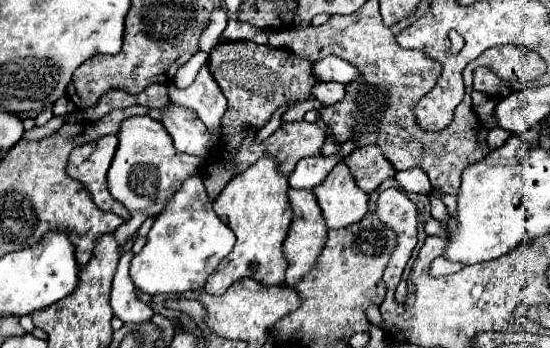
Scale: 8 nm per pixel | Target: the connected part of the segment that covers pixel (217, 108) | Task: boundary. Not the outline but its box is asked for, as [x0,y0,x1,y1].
[170,65,226,135]

